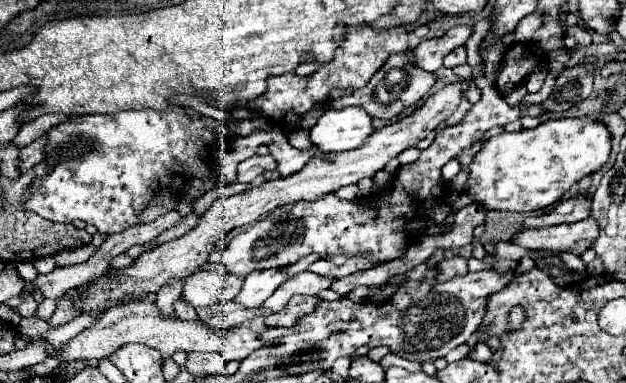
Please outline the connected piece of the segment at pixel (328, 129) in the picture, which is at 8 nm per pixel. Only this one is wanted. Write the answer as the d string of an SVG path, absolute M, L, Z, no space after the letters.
M326 109L316 127L310 129L312 145L322 153L356 149L374 133L372 119L364 109Z

